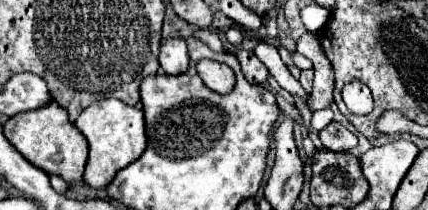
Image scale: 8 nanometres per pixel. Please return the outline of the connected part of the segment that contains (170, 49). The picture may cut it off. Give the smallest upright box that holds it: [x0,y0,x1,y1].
[160,39,188,75]

